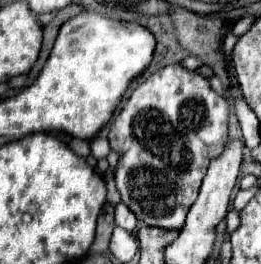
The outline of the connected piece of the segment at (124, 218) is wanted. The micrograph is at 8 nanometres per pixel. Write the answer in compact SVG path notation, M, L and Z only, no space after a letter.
M119 202L115 206L115 222L117 222L117 226L125 228L127 232L135 232L137 230L137 218L123 202Z

